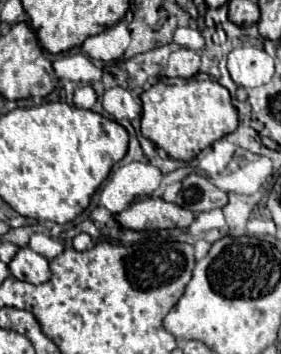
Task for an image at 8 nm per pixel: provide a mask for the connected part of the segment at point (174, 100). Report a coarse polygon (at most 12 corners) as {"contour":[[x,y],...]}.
{"contour":[[207,73],[141,93],[141,133],[191,161],[237,129]]}

